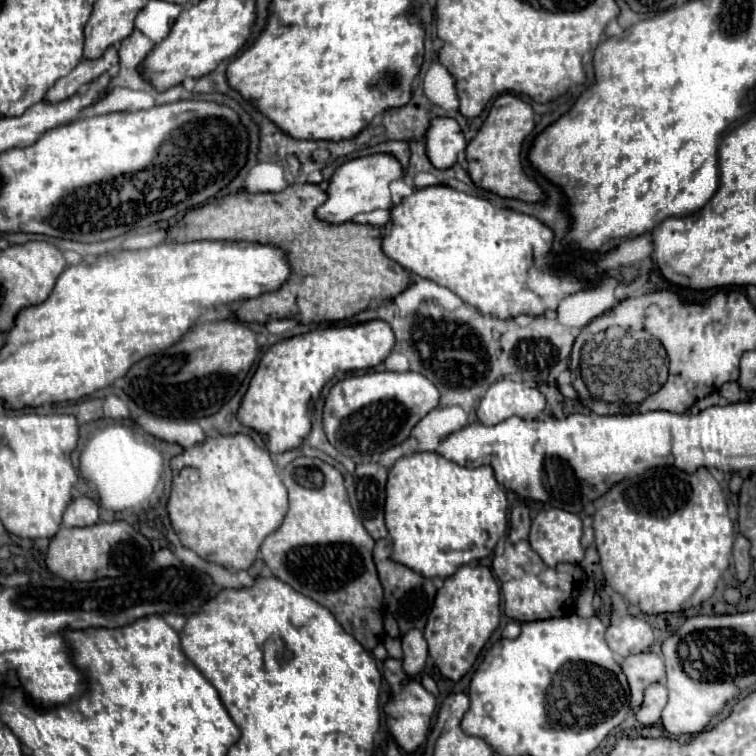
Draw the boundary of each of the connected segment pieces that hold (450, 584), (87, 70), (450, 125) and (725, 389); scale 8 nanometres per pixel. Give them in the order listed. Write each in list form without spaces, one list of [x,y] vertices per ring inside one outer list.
[[[461,566],[453,576],[445,578],[443,588],[437,590],[433,610],[425,626],[429,654],[445,678],[459,680],[471,670],[483,644],[499,626],[499,602],[499,584],[487,566]]]
[[[115,46],[107,48],[99,58],[79,62],[77,68],[73,68],[67,76],[57,80],[55,86],[49,88],[45,100],[65,100],[67,96],[71,96],[71,92],[79,92],[79,88],[83,88],[91,80],[99,78],[103,72],[107,72],[117,62],[119,62],[119,56],[117,56],[117,48]]]
[[[435,118],[427,132],[427,156],[439,170],[457,164],[457,156],[467,148],[461,126],[453,118]]]
[[[727,382],[727,384],[723,384],[721,390],[719,390],[719,394],[721,394],[723,398],[727,398],[729,402],[739,402],[739,400],[741,400],[741,388],[739,388],[737,382]]]

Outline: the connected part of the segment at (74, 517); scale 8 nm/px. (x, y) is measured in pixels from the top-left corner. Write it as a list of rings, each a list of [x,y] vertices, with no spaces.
[[[75,496],[67,506],[63,526],[93,526],[99,522],[99,506],[89,496]]]

